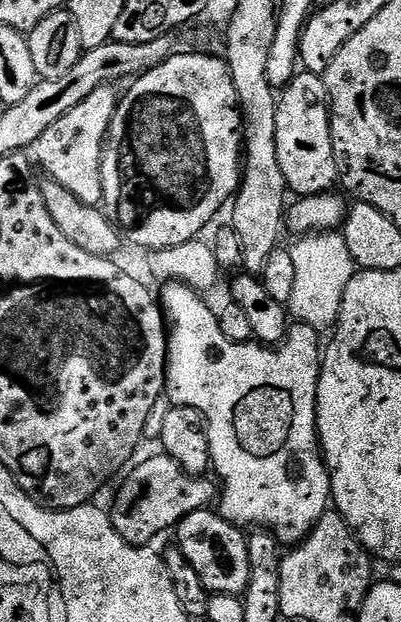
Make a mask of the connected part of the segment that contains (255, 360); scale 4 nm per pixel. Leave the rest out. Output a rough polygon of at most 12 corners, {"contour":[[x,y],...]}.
{"contour":[[164,284],[174,407],[209,448],[257,455],[223,514],[306,539],[331,507],[317,438],[323,339],[232,343]]}

